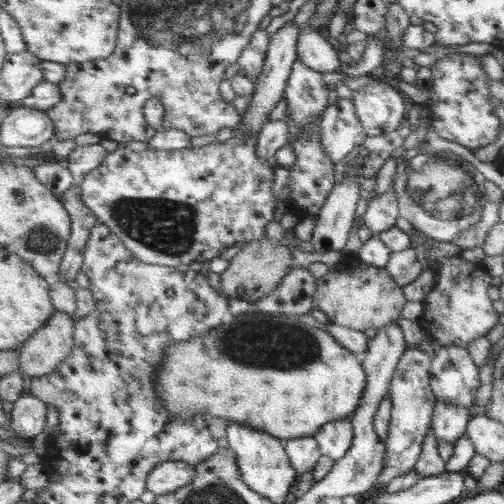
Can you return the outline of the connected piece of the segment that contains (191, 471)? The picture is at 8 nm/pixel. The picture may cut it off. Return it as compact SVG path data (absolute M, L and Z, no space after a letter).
M167 461L157 465L147 479L147 490L157 495L167 495L184 488L195 479L196 466L187 461Z

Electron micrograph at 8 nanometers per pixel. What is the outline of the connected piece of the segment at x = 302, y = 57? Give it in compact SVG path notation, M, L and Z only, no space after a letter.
M308 24L299 35L299 46L297 46L298 60L307 65L311 70L317 72L340 72L341 57L339 49L333 48L331 42L327 42L315 28Z

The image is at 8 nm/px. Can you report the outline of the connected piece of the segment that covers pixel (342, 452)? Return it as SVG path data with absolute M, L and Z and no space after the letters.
M347 419L334 420L324 424L314 436L320 444L320 451L324 456L341 461L348 455L348 450L354 441L354 426Z

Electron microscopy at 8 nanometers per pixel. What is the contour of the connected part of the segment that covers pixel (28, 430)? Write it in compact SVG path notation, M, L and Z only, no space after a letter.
M29 389L13 403L12 427L15 432L31 437L47 430L47 405Z

